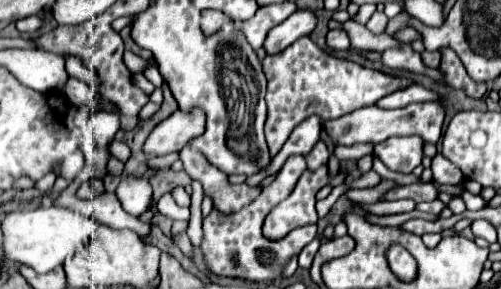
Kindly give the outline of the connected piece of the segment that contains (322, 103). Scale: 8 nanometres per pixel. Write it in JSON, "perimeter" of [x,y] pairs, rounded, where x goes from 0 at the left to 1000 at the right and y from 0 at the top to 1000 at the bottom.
{"perimeter":[[[599,128],[579,163],[555,190],[531,190],[523,211],[527,260],[535,273],[535,412],[531,412],[531,488],[539,536],[547,543],[587,439],[595,439],[619,398],[635,398],[643,419],[683,405],[707,377],[750,363],[766,329],[814,301],[818,273],[794,273],[735,232],[723,232],[707,211],[671,204],[647,183],[619,128]]]}

